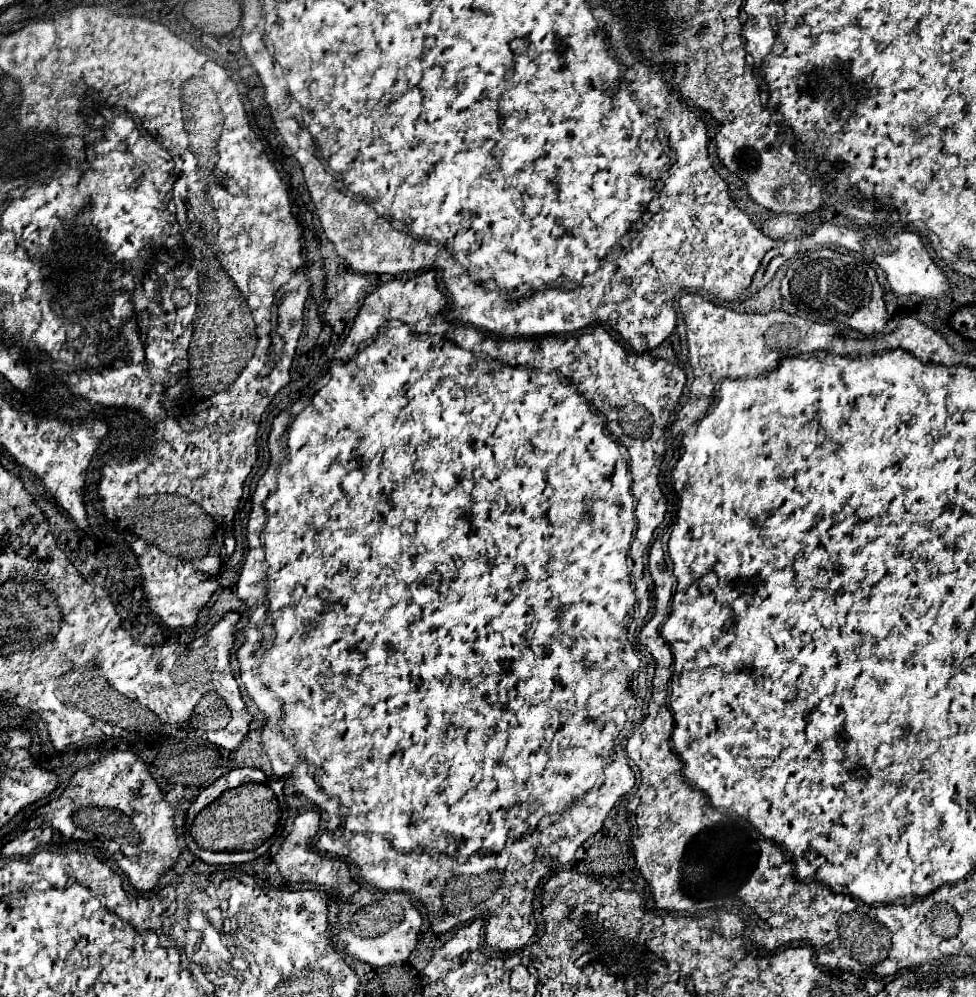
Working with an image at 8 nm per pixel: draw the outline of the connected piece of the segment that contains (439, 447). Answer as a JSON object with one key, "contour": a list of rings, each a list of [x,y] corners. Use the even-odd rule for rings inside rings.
{"contour":[[[429,271],[429,273],[423,273],[423,275],[417,275],[417,277],[415,277],[415,279],[391,279],[391,281],[387,281],[387,283],[385,283],[385,285],[381,285],[381,287],[379,287],[379,289],[377,289],[377,291],[373,291],[373,293],[371,293],[371,295],[369,295],[369,297],[367,297],[367,299],[365,299],[365,303],[363,303],[363,307],[361,307],[361,309],[359,309],[359,313],[357,313],[357,317],[355,317],[355,323],[353,323],[353,327],[351,327],[351,331],[349,331],[349,337],[347,337],[347,339],[345,339],[345,343],[343,343],[343,345],[341,345],[341,347],[339,347],[339,349],[337,349],[337,353],[335,353],[335,357],[337,357],[337,359],[341,359],[341,361],[347,361],[347,363],[335,363],[335,365],[331,365],[331,381],[329,381],[329,383],[327,383],[327,385],[325,385],[325,387],[323,387],[323,389],[321,389],[321,391],[319,391],[319,393],[317,393],[317,395],[315,395],[315,397],[313,397],[313,403],[311,403],[311,405],[307,405],[307,402],[308,402],[308,400],[304,400],[304,399],[301,399],[301,400],[299,400],[299,401],[297,401],[297,402],[296,402],[296,403],[294,403],[294,404],[293,404],[293,405],[292,405],[292,406],[295,406],[295,408],[293,408],[293,407],[290,407],[290,408],[289,408],[289,409],[287,409],[287,410],[285,410],[285,413],[281,413],[281,415],[279,415],[279,417],[277,417],[277,419],[275,419],[275,421],[273,421],[273,429],[271,429],[271,435],[269,435],[269,449],[271,449],[271,467],[269,467],[269,469],[267,469],[267,473],[265,473],[265,475],[263,475],[263,477],[261,477],[261,479],[259,479],[259,485],[257,485],[257,491],[255,491],[255,495],[253,495],[253,509],[251,509],[251,512],[250,512],[250,514],[249,514],[249,523],[247,523],[247,541],[249,541],[249,553],[247,553],[247,561],[245,561],[245,565],[243,565],[243,571],[241,571],[241,574],[240,574],[240,577],[239,577],[239,580],[238,580],[238,583],[237,583],[237,587],[236,587],[236,589],[235,589],[235,592],[236,592],[236,594],[237,594],[237,595],[238,595],[238,597],[239,597],[239,598],[240,598],[240,599],[241,599],[241,601],[245,601],[245,603],[247,603],[247,606],[248,606],[248,608],[249,608],[249,616],[248,616],[248,621],[249,621],[249,623],[248,623],[248,625],[247,625],[247,626],[246,626],[246,627],[245,627],[245,628],[244,628],[244,629],[243,629],[243,636],[244,636],[244,643],[243,643],[243,645],[242,645],[242,646],[241,646],[241,647],[240,647],[240,648],[239,648],[239,649],[241,649],[241,655],[255,655],[255,651],[257,651],[257,649],[258,649],[258,648],[259,648],[259,646],[260,646],[260,645],[261,645],[261,642],[262,642],[262,641],[263,641],[263,640],[265,640],[265,645],[263,645],[263,647],[261,647],[261,665],[259,665],[259,669],[257,669],[257,671],[259,671],[259,677],[261,677],[261,681],[263,681],[263,685],[265,685],[265,687],[267,687],[267,689],[265,689],[265,701],[255,701],[255,699],[253,699],[253,673],[247,673],[247,665],[243,665],[243,657],[239,657],[239,665],[241,665],[241,679],[243,679],[243,683],[245,683],[245,687],[247,687],[247,691],[249,691],[249,696],[250,696],[250,698],[251,698],[251,700],[252,700],[252,701],[253,701],[253,702],[254,702],[254,704],[255,704],[255,705],[256,705],[256,707],[257,707],[257,708],[258,708],[258,709],[259,709],[259,710],[260,710],[260,711],[262,711],[262,712],[264,712],[264,713],[267,713],[267,720],[266,720],[266,719],[265,719],[265,720],[263,720],[263,722],[264,722],[264,723],[265,723],[265,727],[263,727],[263,731],[261,731],[261,741],[263,741],[263,749],[265,749],[265,751],[267,751],[267,755],[269,755],[269,757],[271,757],[271,765],[273,765],[273,777],[275,777],[275,779],[291,779],[291,781],[293,781],[293,783],[297,783],[297,781],[301,781],[301,785],[303,785],[303,781],[311,781],[311,777],[313,777],[313,779],[314,779],[314,781],[311,781],[311,801],[313,801],[313,803],[315,803],[315,805],[317,805],[317,807],[319,807],[319,809],[321,809],[321,811],[323,811],[323,813],[327,813],[327,815],[331,815],[331,817],[329,817],[329,827],[327,827],[327,831],[325,831],[325,833],[323,833],[323,835],[321,835],[321,837],[319,837],[319,841],[317,841],[317,843],[315,843],[315,847],[317,847],[317,849],[319,849],[319,851],[323,851],[323,853],[333,853],[333,855],[343,855],[343,857],[349,857],[349,859],[351,859],[351,861],[353,861],[353,863],[355,863],[355,865],[357,865],[357,867],[359,867],[359,873],[361,873],[361,877],[363,877],[363,879],[365,879],[365,881],[367,881],[367,883],[371,883],[371,885],[373,885],[373,887],[395,887],[395,889],[397,889],[397,891],[405,891],[405,893],[411,893],[411,895],[413,895],[413,897],[417,897],[417,899],[419,899],[419,901],[421,901],[421,903],[423,903],[423,905],[425,905],[425,907],[427,907],[427,911],[429,911],[429,921],[431,921],[431,929],[433,929],[433,933],[445,933],[445,931],[449,931],[449,929],[453,929],[453,927],[457,927],[457,925],[459,925],[459,923],[465,923],[465,921],[473,921],[473,919],[483,919],[483,921],[485,921],[485,925],[487,925],[487,937],[485,937],[485,939],[487,939],[487,945],[489,945],[489,947],[495,947],[495,949],[501,949],[501,951],[517,951],[517,949],[521,949],[521,947],[525,947],[525,945],[527,945],[527,943],[529,943],[529,939],[531,939],[531,937],[533,937],[533,935],[535,935],[535,931],[537,931],[537,919],[535,919],[535,915],[533,915],[533,899],[535,899],[535,889],[537,889],[537,887],[539,887],[539,883],[541,883],[541,881],[543,881],[543,879],[547,879],[547,877],[549,877],[549,875],[555,875],[555,871],[559,871],[559,869],[561,869],[561,867],[565,867],[565,865],[567,865],[567,863],[569,863],[569,861],[571,861],[571,859],[573,859],[573,855],[575,855],[575,851],[577,851],[577,849],[579,849],[579,847],[581,847],[581,843],[583,843],[583,841],[587,841],[587,839],[589,839],[589,837],[593,837],[593,835],[595,835],[595,833],[597,833],[597,831],[599,831],[599,829],[601,829],[601,827],[603,827],[603,821],[605,821],[605,817],[607,817],[607,813],[609,813],[609,811],[611,811],[611,809],[613,809],[613,805],[615,805],[615,803],[617,803],[617,799],[619,799],[619,797],[621,797],[621,795],[625,795],[625,793],[627,793],[627,791],[629,791],[629,789],[631,789],[631,787],[633,787],[633,785],[635,785],[635,777],[633,777],[633,771],[631,771],[631,769],[629,769],[629,767],[627,767],[627,763],[628,763],[628,764],[629,764],[629,761],[628,761],[628,758],[627,758],[627,757],[626,757],[626,754],[625,754],[625,750],[624,750],[624,744],[625,744],[625,743],[626,743],[626,742],[627,742],[627,740],[628,740],[628,739],[629,739],[629,738],[630,738],[630,737],[631,737],[631,735],[632,735],[632,734],[633,734],[633,728],[634,728],[634,725],[635,725],[635,723],[636,723],[636,722],[637,722],[637,721],[638,721],[638,720],[640,720],[640,719],[642,719],[642,718],[643,718],[643,717],[645,717],[645,716],[642,716],[642,715],[646,715],[646,714],[647,714],[647,708],[646,708],[646,707],[647,707],[647,705],[648,705],[648,702],[649,702],[649,700],[650,700],[650,697],[651,697],[651,693],[652,693],[652,680],[653,680],[653,676],[654,676],[654,673],[655,673],[655,663],[654,663],[654,659],[652,659],[652,658],[653,658],[653,657],[652,657],[652,655],[651,655],[651,654],[650,654],[650,653],[648,653],[648,652],[647,652],[647,651],[646,651],[646,648],[645,648],[645,646],[643,646],[643,645],[642,645],[642,644],[641,644],[641,643],[640,643],[640,641],[639,641],[639,638],[638,638],[638,634],[639,634],[639,632],[640,632],[640,630],[641,630],[641,628],[640,628],[640,627],[642,627],[642,626],[643,626],[643,625],[644,625],[644,619],[645,619],[645,617],[646,617],[646,616],[647,616],[647,615],[648,615],[648,617],[652,617],[652,615],[653,615],[653,613],[654,613],[654,607],[651,607],[651,600],[650,600],[650,596],[649,596],[649,597],[647,597],[647,593],[648,593],[648,591],[647,591],[647,589],[648,589],[648,588],[649,588],[649,586],[650,586],[650,588],[653,588],[653,581],[652,581],[652,578],[651,578],[651,576],[649,576],[649,574],[646,574],[646,575],[645,575],[645,576],[646,576],[646,580],[647,580],[647,582],[648,582],[648,584],[649,584],[649,585],[648,585],[648,584],[647,584],[647,582],[646,582],[646,580],[645,580],[645,579],[644,579],[644,573],[643,573],[643,585],[641,585],[641,583],[639,583],[639,581],[640,581],[640,580],[639,580],[639,579],[636,579],[636,580],[632,580],[632,578],[631,578],[631,576],[632,576],[632,571],[633,571],[633,570],[634,570],[634,569],[637,569],[637,570],[638,570],[638,569],[640,569],[640,566],[639,566],[639,567],[635,567],[635,566],[633,566],[633,564],[634,564],[634,563],[636,563],[636,564],[637,564],[637,560],[633,560],[633,559],[639,559],[639,558],[634,558],[634,557],[639,557],[639,556],[643,556],[643,555],[644,555],[644,556],[643,556],[643,564],[642,564],[642,567],[644,567],[644,566],[645,566],[645,560],[646,560],[646,559],[645,559],[645,556],[646,556],[646,555],[647,555],[647,552],[648,552],[648,550],[649,550],[649,549],[650,549],[650,548],[651,548],[651,546],[652,546],[652,544],[653,544],[653,542],[654,542],[654,540],[655,540],[655,539],[656,539],[656,538],[657,538],[657,536],[658,536],[658,535],[659,535],[659,534],[660,534],[660,533],[661,533],[661,531],[662,531],[662,530],[664,530],[664,528],[665,528],[665,527],[669,527],[669,526],[671,526],[671,525],[672,525],[672,524],[673,524],[673,523],[662,523],[662,524],[661,524],[661,525],[660,525],[660,526],[659,526],[659,523],[661,523],[661,521],[663,521],[663,519],[665,519],[665,513],[667,513],[667,499],[665,499],[665,495],[663,495],[663,491],[661,491],[661,487],[659,487],[659,465],[661,465],[661,461],[663,461],[663,457],[665,457],[665,449],[667,449],[667,445],[665,445],[665,427],[667,427],[667,425],[669,425],[669,417],[671,417],[671,413],[673,413],[673,409],[675,409],[675,407],[677,407],[677,405],[679,405],[679,399],[681,399],[681,393],[683,393],[683,387],[685,387],[685,383],[687,383],[687,375],[685,375],[685,371],[683,371],[683,369],[681,369],[681,367],[679,367],[679,365],[673,365],[673,363],[669,363],[669,361],[665,361],[665,359],[653,359],[653,357],[651,357],[651,355],[647,355],[647,353],[633,353],[633,351],[627,351],[627,349],[625,349],[625,347],[623,347],[623,345],[621,345],[621,343],[617,343],[617,341],[615,341],[615,339],[613,339],[613,337],[611,337],[611,335],[609,335],[609,333],[607,333],[607,331],[605,331],[605,329],[603,329],[603,327],[601,327],[601,325],[595,325],[595,329],[587,329],[587,333],[581,333],[581,337],[577,337],[577,339],[573,339],[573,337],[575,337],[575,335],[577,335],[577,333],[569,333],[569,335],[561,335],[561,337],[539,337],[539,339],[531,339],[531,337],[521,337],[521,345],[517,345],[517,343],[515,343],[515,355],[505,355],[505,359],[501,359],[501,351],[499,351],[499,343],[497,343],[497,341],[493,341],[493,339],[491,339],[491,337],[485,337],[485,341],[483,341],[483,333],[475,333],[475,339],[471,339],[471,345],[473,345],[473,341],[477,341],[477,343],[483,343],[483,347],[479,347],[479,345],[475,345],[475,351],[479,351],[479,349],[483,349],[483,351],[491,351],[491,353],[489,353],[489,357],[491,357],[491,359],[499,359],[499,361],[501,361],[501,363],[499,363],[499,361],[483,361],[483,359],[477,359],[477,357],[473,357],[473,353],[469,353],[469,351],[465,351],[465,349],[461,349],[461,347],[459,347],[459,345],[453,345],[453,341],[449,341],[449,339],[447,339],[447,337],[439,337],[439,335],[435,335],[435,337],[429,337],[429,339],[425,339],[425,341],[421,341],[421,339],[419,339],[419,337],[417,337],[417,335],[415,335],[415,333],[413,333],[413,331],[411,331],[411,329],[415,329],[415,331],[417,331],[417,329],[421,329],[421,327],[431,327],[431,325],[435,325],[435,323],[441,323],[441,321],[443,321],[443,317],[439,317],[439,315],[443,315],[443,311],[445,311],[445,307],[447,307],[447,301],[445,301],[445,295],[443,295],[443,293],[441,293],[441,291],[439,291],[439,287],[437,287],[437,281],[435,281],[435,273],[433,273],[433,271]],[[391,319],[397,319],[397,321],[401,321],[401,323],[407,323],[407,325],[409,325],[409,327],[411,327],[411,329],[409,329],[409,327],[407,327],[407,325],[399,325],[399,327],[389,327],[389,331],[387,331],[387,333],[383,333],[383,331],[385,331],[385,329],[387,329],[387,323],[389,323],[389,321],[391,321]],[[535,345],[537,345],[537,347],[539,347],[539,349],[537,349],[537,359],[539,359],[539,357],[541,357],[541,355],[545,355],[545,360],[546,360],[546,364],[547,364],[547,365],[546,365],[546,364],[545,364],[545,369],[546,369],[546,368],[547,368],[547,370],[548,370],[548,368],[549,368],[549,370],[548,370],[548,371],[549,371],[549,372],[556,372],[556,373],[543,373],[543,371],[531,371],[531,369],[523,369],[523,367],[509,367],[509,365],[525,365],[525,367],[527,367],[527,359],[535,359]],[[589,403],[590,403],[590,404],[591,404],[591,405],[594,405],[594,406],[595,406],[595,407],[597,407],[597,408],[598,408],[598,409],[599,409],[599,411],[601,411],[601,412],[603,412],[603,413],[604,413],[604,414],[605,414],[605,415],[606,415],[606,417],[607,417],[607,419],[608,419],[608,421],[611,421],[611,420],[617,420],[617,423],[619,423],[619,427],[621,427],[621,431],[623,431],[623,433],[621,433],[621,435],[619,435],[619,441],[621,441],[621,443],[619,443],[619,441],[617,441],[617,439],[613,439],[613,437],[611,437],[611,433],[609,433],[609,431],[607,431],[607,423],[605,423],[605,417],[603,417],[603,415],[601,415],[601,413],[595,413],[595,411],[593,411],[593,407],[591,407],[591,405],[589,405]],[[621,445],[625,445],[625,447],[627,447],[627,453],[629,453],[629,469],[627,469],[627,459],[625,459],[625,457],[623,457],[623,449],[621,449]],[[631,491],[633,491],[633,495],[635,495],[635,499],[637,499],[637,507],[635,507],[635,515],[633,515],[633,495],[631,495]],[[637,656],[638,656],[638,658],[639,658],[639,659],[640,659],[640,664],[641,664],[641,667],[640,667],[640,670],[641,670],[641,668],[642,668],[642,667],[645,667],[645,668],[646,668],[646,673],[647,673],[647,681],[646,681],[646,685],[647,685],[647,687],[648,687],[648,692],[647,692],[647,693],[646,693],[646,697],[643,697],[643,696],[640,696],[640,697],[639,697],[639,695],[637,695],[637,694],[638,694],[638,689],[637,689],[637,688],[636,688],[636,687],[638,687],[638,681],[637,681],[637,679],[638,679],[638,676],[639,676],[639,659],[637,659]],[[293,743],[295,743],[295,745],[297,745],[297,749],[299,749],[299,751],[301,751],[301,753],[303,753],[303,755],[305,755],[305,759],[307,759],[307,761],[301,761],[301,757],[297,757],[297,749],[293,749]],[[616,758],[618,758],[618,759],[624,759],[624,758],[626,758],[626,759],[627,759],[627,763],[623,763],[623,761],[621,761],[621,763],[611,763],[611,762],[612,762],[612,761],[615,761],[615,759],[616,759]]]}

